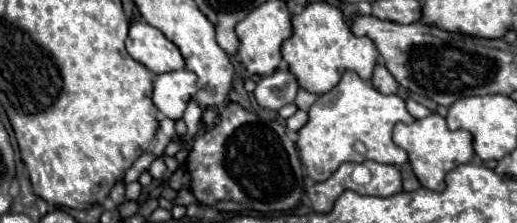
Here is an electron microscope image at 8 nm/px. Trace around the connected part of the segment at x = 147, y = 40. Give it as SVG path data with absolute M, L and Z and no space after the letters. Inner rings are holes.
M137 21L129 27L129 37L125 41L127 53L143 63L153 73L169 73L185 67L183 55L175 43L171 43L159 29Z

